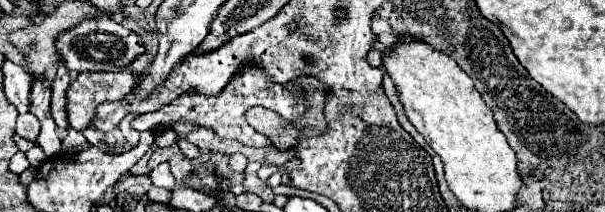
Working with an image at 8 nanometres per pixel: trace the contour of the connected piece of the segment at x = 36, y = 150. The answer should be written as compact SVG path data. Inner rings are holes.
M33 146L31 150L27 150L27 152L25 152L25 156L27 156L27 160L31 162L31 166L33 166L33 168L39 168L39 166L45 162L45 158L47 158L39 146Z

